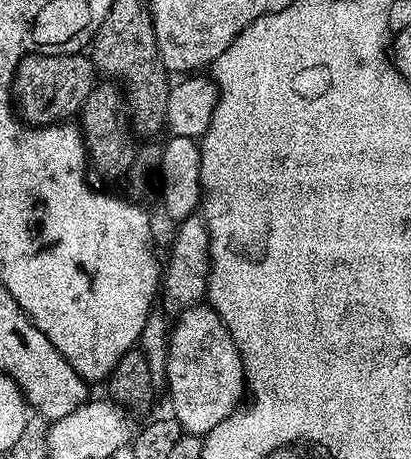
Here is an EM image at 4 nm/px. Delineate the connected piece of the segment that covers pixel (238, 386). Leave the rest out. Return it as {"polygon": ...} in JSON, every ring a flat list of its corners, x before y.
{"polygon":[[188,308,175,320,178,321,173,321,169,329,165,380,165,387,170,388,170,404,174,407,172,416,180,422,183,433,205,437,232,415,247,395,242,355,213,308]]}

